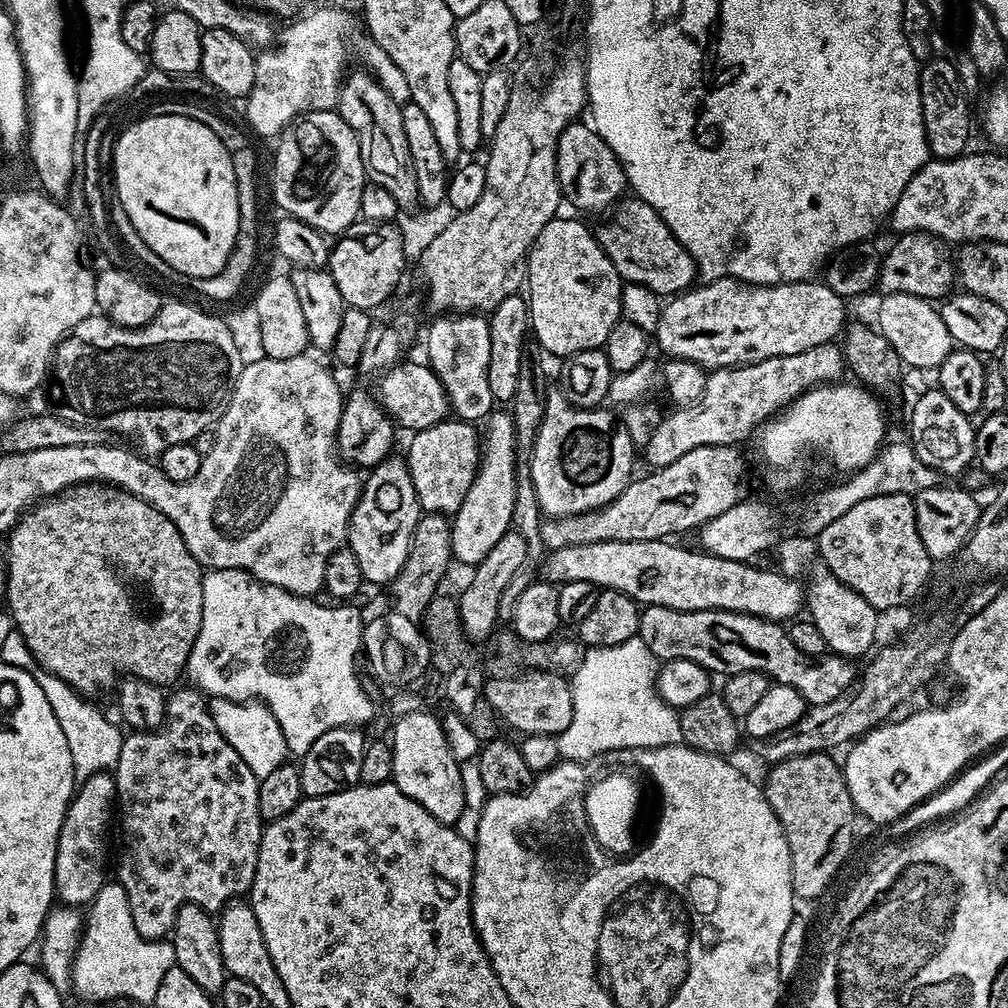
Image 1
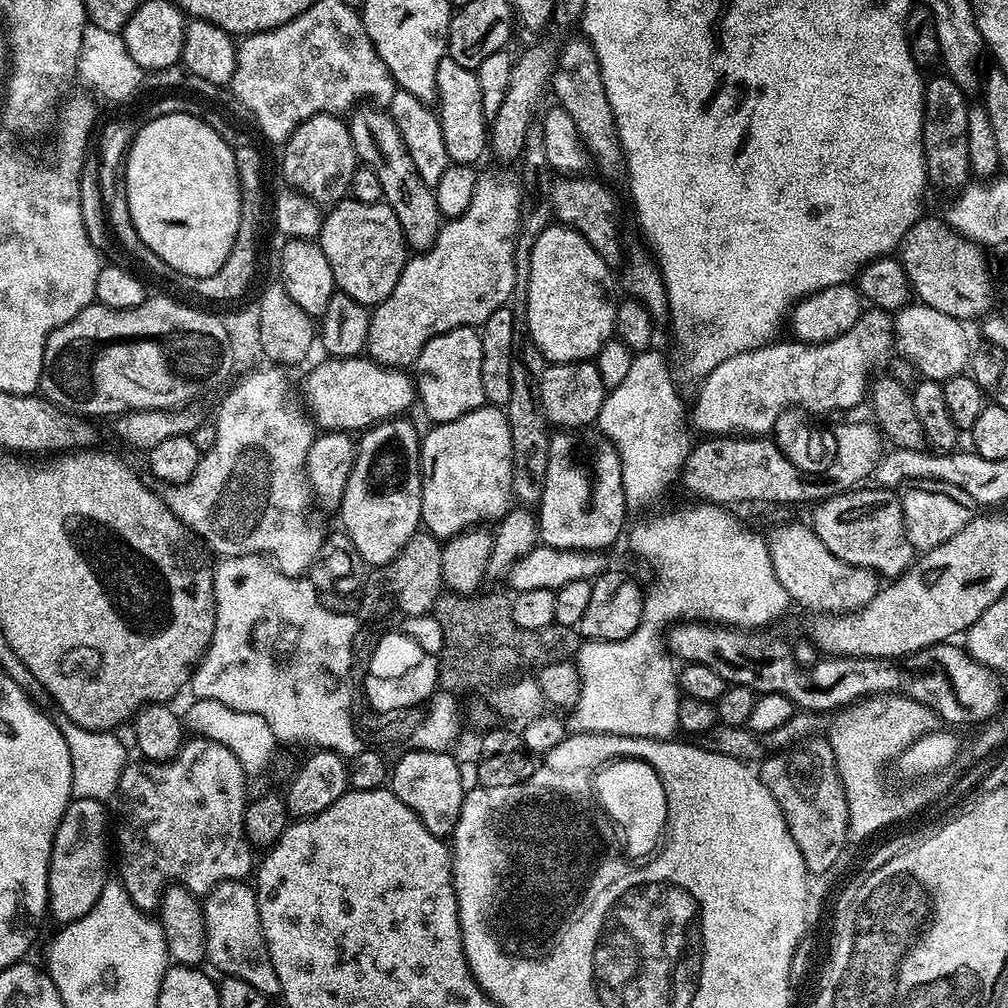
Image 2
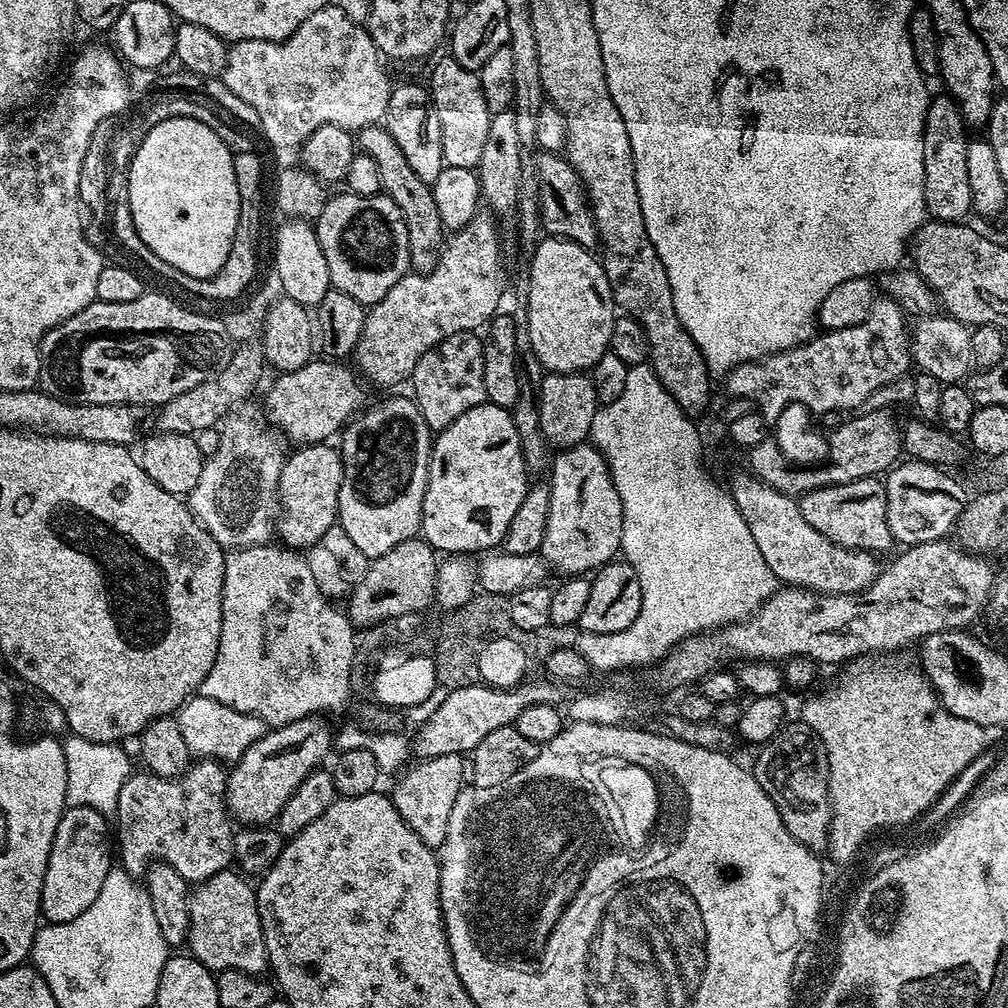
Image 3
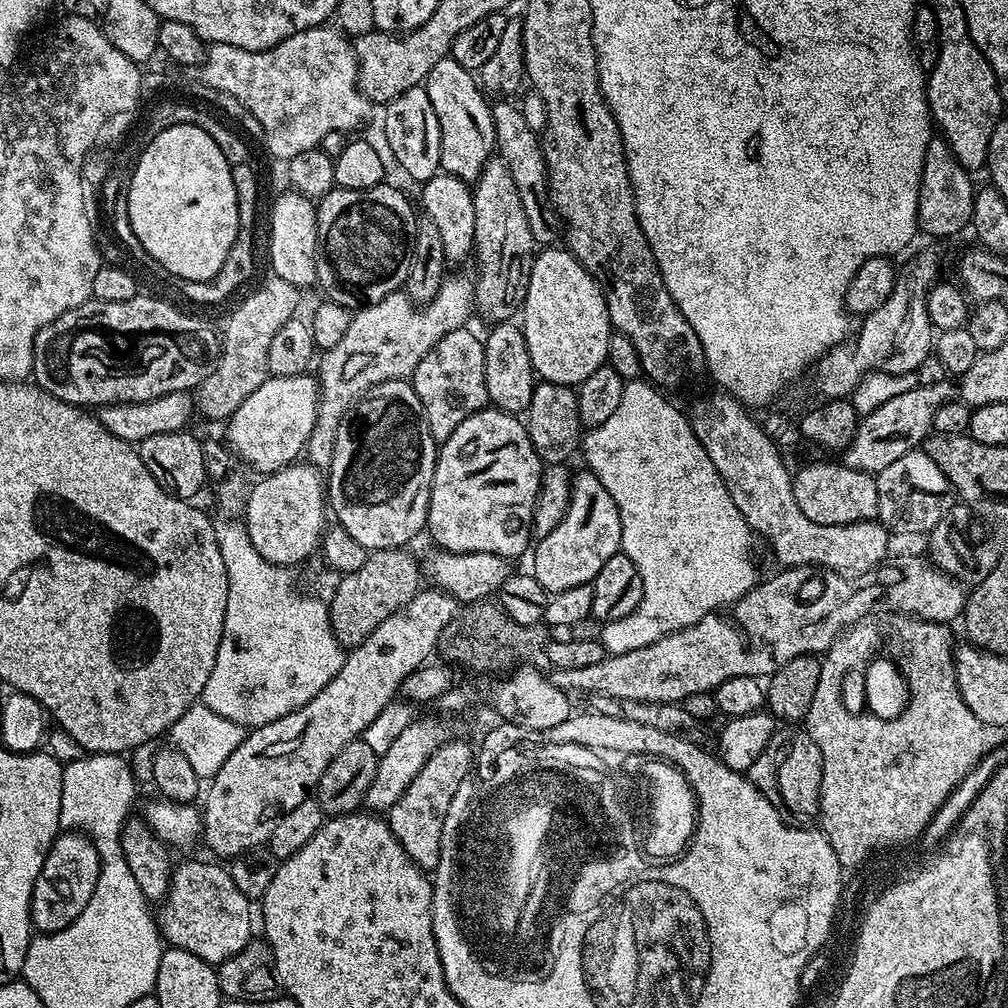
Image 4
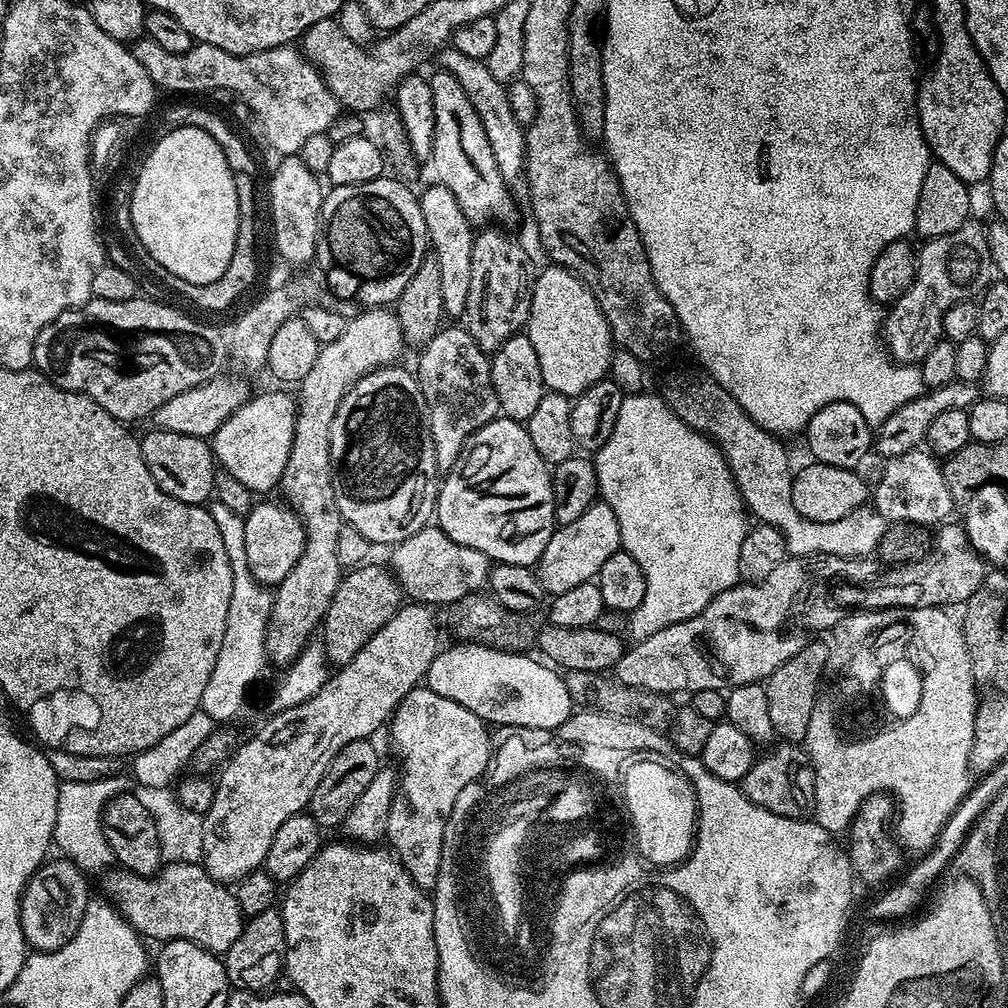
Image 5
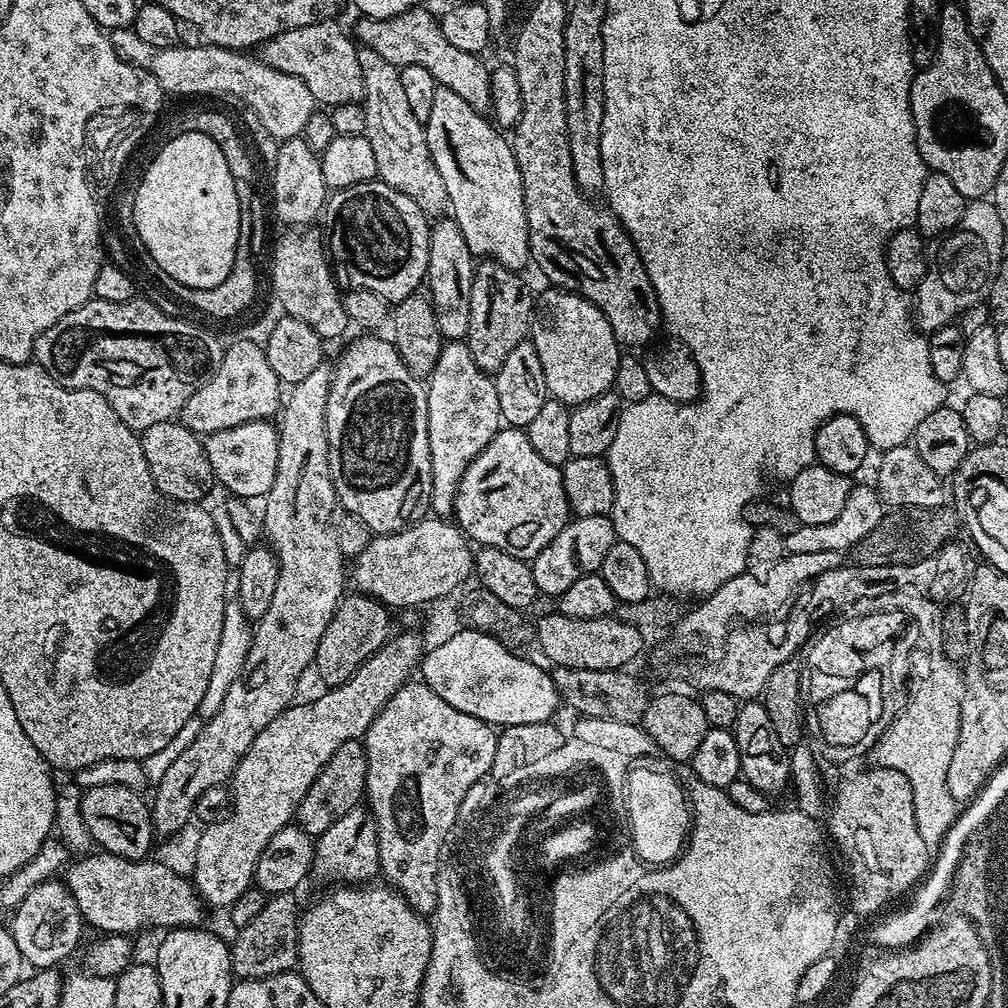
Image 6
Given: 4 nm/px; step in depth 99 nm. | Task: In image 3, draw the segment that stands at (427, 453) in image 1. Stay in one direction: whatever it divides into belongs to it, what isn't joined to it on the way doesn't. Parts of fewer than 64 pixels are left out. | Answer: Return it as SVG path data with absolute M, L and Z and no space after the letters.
M487 402L474 406L474 410L466 410L462 418L435 433L432 453L428 459L426 494L422 502L422 539L440 554L477 554L480 551L483 553L485 550L499 549L529 487L530 473L523 462L513 413Z

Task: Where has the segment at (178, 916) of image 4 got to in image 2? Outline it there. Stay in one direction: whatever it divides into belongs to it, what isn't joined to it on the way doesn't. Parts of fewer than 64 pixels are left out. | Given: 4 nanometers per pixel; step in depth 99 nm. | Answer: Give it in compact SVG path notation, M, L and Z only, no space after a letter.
M224 880L203 897L202 903L208 943L207 963L212 963L224 976L250 982L250 986L266 998L279 997L280 983L274 962L270 962L270 950L258 918L255 887L244 880Z

